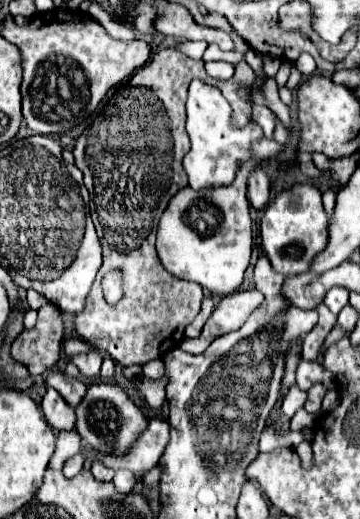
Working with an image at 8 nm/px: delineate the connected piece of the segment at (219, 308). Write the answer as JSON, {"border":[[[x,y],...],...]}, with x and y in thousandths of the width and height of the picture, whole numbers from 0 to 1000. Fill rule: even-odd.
{"border":[[[711,557],[694,561],[656,561],[644,568],[617,572],[617,580],[600,588],[589,611],[572,618],[556,657],[567,665],[544,669],[528,665],[528,680],[556,680],[578,669],[578,661],[589,661],[606,645],[639,642],[650,634],[667,634],[672,622],[694,611],[694,603],[728,584],[728,565]]]}

